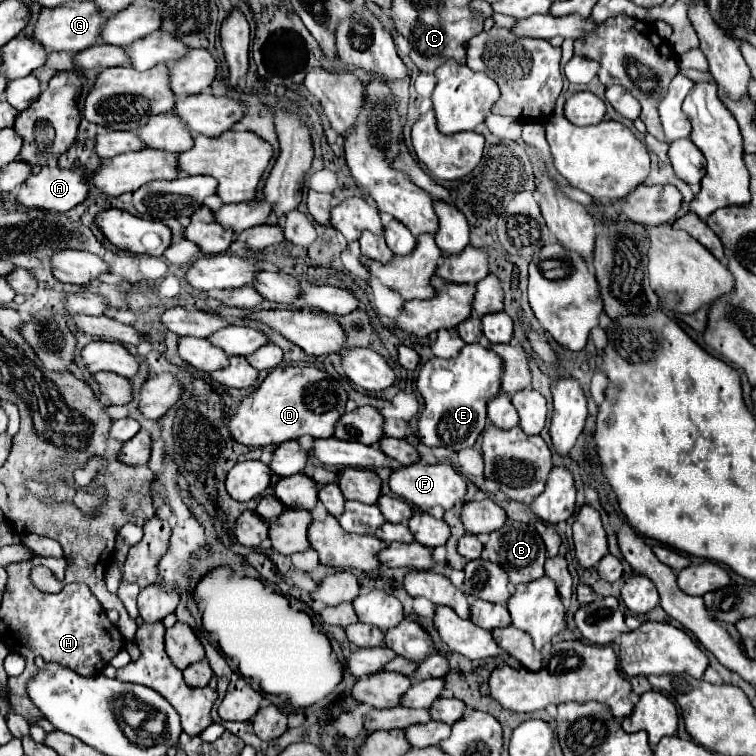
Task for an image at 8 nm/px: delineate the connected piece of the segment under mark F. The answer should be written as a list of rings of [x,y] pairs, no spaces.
[[[416,462],[410,466],[402,466],[392,472],[390,476],[390,490],[404,498],[406,502],[418,506],[420,510],[428,512],[434,506],[442,506],[444,510],[450,510],[458,500],[466,494],[466,480],[456,472],[450,464],[424,464]]]

